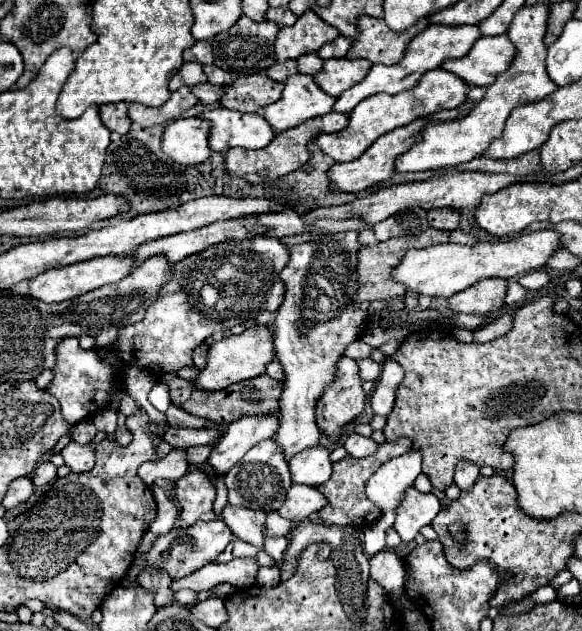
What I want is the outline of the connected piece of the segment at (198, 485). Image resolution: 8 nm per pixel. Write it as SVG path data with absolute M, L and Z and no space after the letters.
M189 469L175 483L181 523L193 525L195 521L213 521L213 501L215 501L215 485L207 477L207 473L199 469Z

